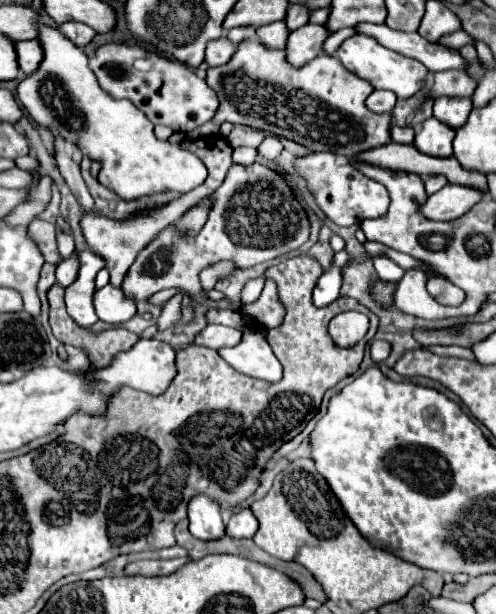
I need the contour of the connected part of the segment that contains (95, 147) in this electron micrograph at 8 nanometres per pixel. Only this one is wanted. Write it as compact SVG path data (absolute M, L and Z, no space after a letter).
M39 24L37 32L37 40L43 46L43 62L19 82L19 100L39 126L71 146L81 146L91 162L101 164L99 180L105 188L121 200L131 202L161 192L185 194L207 178L207 168L193 152L177 142L157 140L153 124L135 104L115 100L99 88L87 56L79 46L67 40L57 28Z

